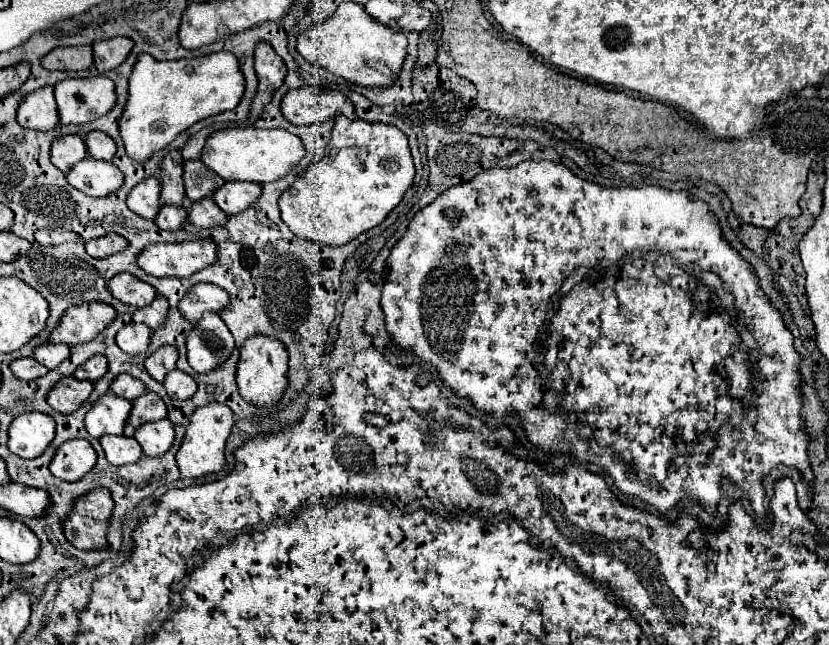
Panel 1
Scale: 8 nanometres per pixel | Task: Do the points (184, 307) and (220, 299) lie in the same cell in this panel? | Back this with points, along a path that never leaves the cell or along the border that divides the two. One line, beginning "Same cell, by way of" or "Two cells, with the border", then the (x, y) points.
Same cell, by way of (205, 307), (210, 300)

